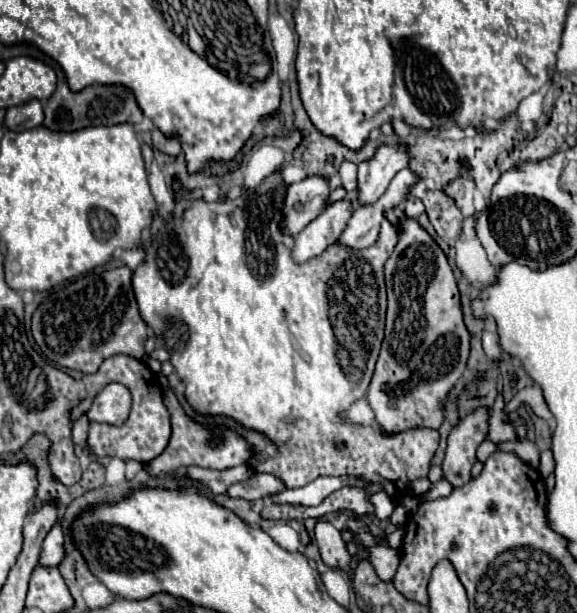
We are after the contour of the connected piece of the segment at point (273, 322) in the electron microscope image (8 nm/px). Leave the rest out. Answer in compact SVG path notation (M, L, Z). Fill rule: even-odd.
M280 170L268 174L260 186L246 188L234 200L220 198L216 202L204 202L202 198L194 198L192 192L182 194L178 178L172 180L172 190L176 202L190 200L190 206L182 214L174 214L164 220L152 234L144 262L132 272L132 288L142 320L154 330L156 340L168 350L174 370L186 384L188 404L200 414L232 416L242 426L270 436L278 444L278 456L256 462L254 470L278 476L286 488L304 486L318 476L342 474L362 476L372 482L370 490L342 488L336 494L330 494L324 504L320 504L320 516L314 518L342 510L358 516L372 514L374 510L368 502L368 492L378 488L384 488L390 496L396 494L396 500L404 498L410 490L408 482L428 474L430 460L438 448L438 432L430 428L416 428L412 430L412 436L386 436L374 426L356 428L340 424L338 420L340 412L366 394L372 378L384 338L386 314L384 276L376 280L376 272L372 270L384 270L384 264L396 246L398 228L384 220L378 244L368 248L368 262L352 256L350 248L336 242L328 246L324 254L306 260L304 264L296 264L292 260L294 236L280 232L286 196L286 182L282 180ZM340 442L346 444L344 450L336 450L336 444Z

